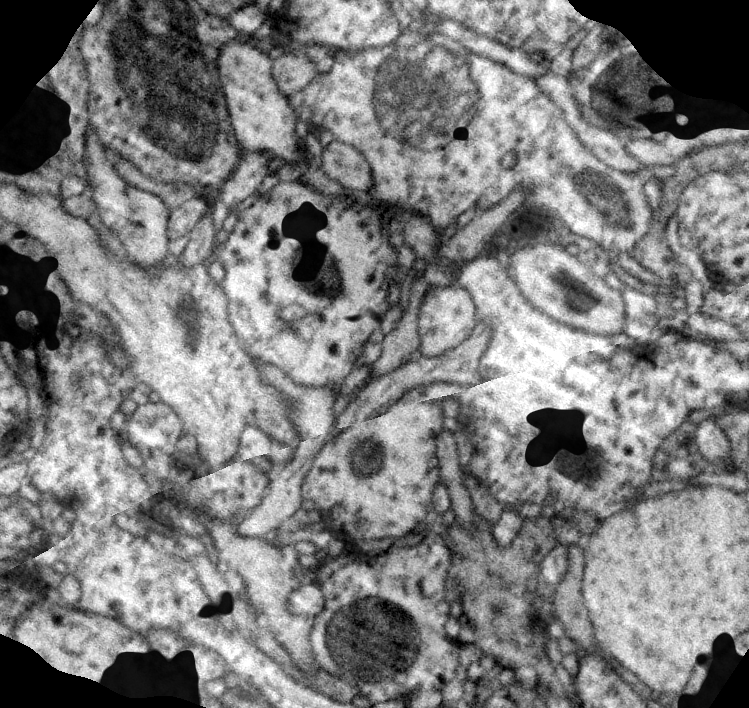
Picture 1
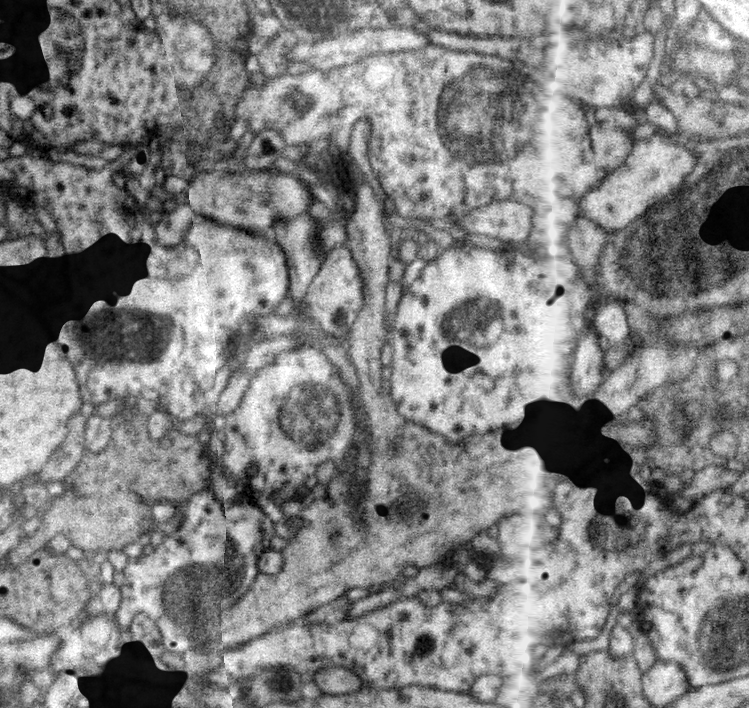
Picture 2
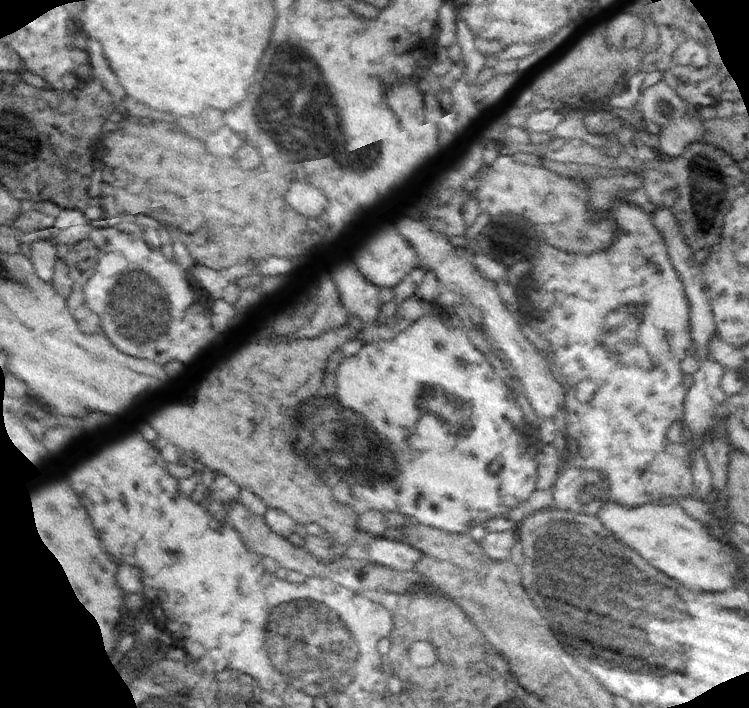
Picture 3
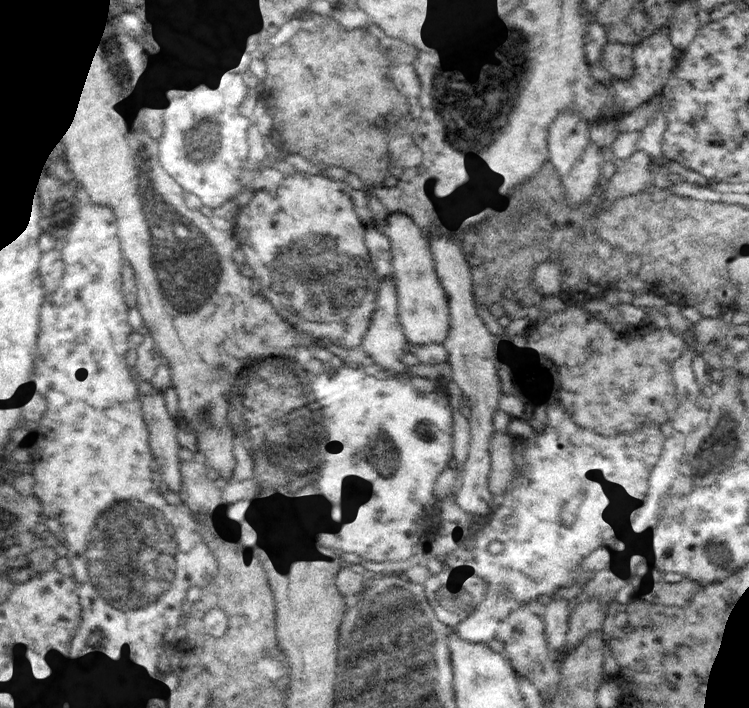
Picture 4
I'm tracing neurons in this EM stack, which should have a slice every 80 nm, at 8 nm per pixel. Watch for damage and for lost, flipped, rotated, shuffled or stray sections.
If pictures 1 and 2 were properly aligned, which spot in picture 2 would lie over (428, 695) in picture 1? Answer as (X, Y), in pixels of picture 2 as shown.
(129, 619)

